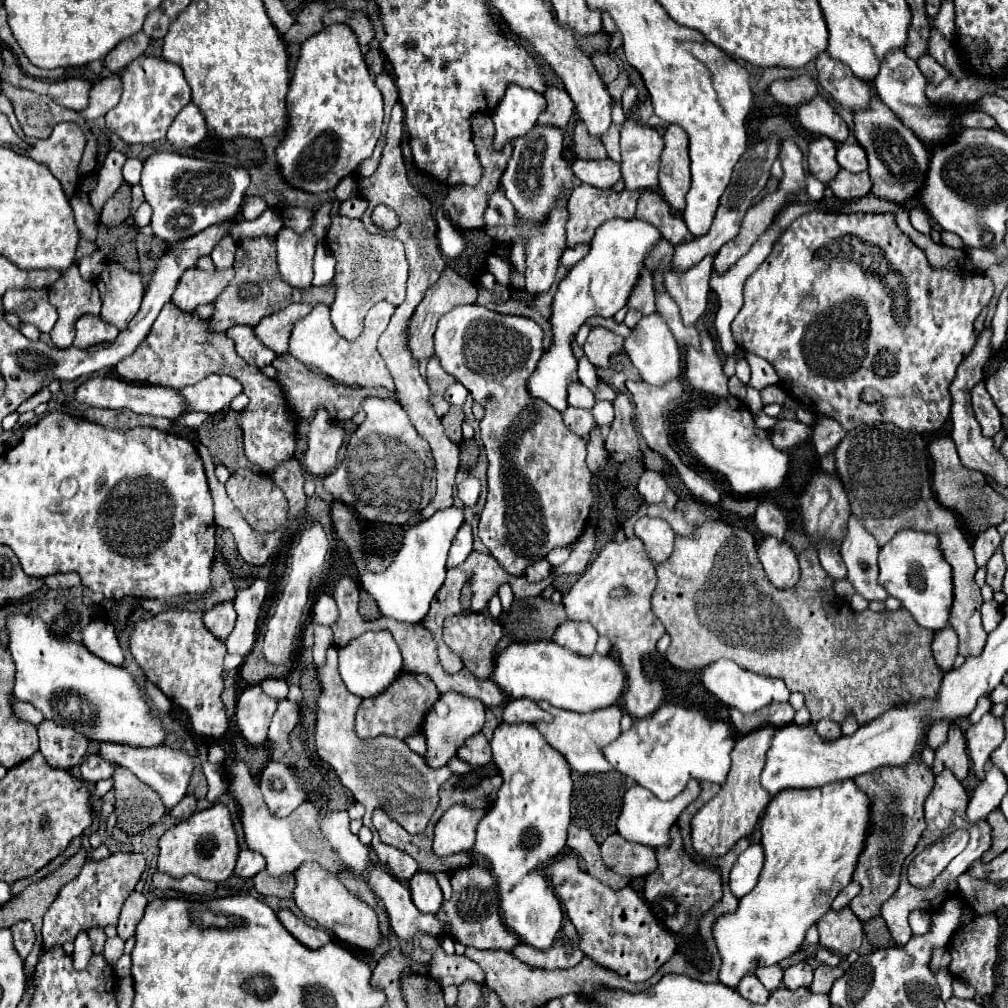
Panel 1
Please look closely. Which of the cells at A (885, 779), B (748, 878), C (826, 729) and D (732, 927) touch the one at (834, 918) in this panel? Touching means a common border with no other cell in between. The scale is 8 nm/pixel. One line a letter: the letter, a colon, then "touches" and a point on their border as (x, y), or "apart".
A: touches (855, 913)
B: apart
C: apart
D: touches (823, 916)

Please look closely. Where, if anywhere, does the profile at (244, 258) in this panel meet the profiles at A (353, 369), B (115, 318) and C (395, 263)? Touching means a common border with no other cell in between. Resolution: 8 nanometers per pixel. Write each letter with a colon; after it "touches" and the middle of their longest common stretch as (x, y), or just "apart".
A: touches (321, 303)
B: apart
C: touches (334, 294)

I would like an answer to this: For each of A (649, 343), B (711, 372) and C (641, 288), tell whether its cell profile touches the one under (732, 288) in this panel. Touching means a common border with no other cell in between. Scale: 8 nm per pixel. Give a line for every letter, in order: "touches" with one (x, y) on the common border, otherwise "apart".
A: apart
B: touches (716, 343)
C: apart

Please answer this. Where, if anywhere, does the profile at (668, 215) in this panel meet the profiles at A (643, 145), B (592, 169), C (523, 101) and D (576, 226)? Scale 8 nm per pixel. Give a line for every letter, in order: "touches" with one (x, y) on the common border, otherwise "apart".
A: touches (649, 189)
B: apart
C: apart
D: touches (637, 203)

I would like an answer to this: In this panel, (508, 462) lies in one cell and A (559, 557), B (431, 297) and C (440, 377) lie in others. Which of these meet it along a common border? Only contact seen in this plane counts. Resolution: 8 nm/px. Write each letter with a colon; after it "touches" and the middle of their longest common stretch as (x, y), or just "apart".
A: touches (558, 547)
B: touches (441, 317)
C: touches (445, 370)

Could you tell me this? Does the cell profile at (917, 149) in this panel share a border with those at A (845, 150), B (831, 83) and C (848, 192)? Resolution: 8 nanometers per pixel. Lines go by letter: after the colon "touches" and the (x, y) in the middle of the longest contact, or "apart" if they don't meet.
A: touches (865, 154)
B: touches (867, 103)
C: touches (871, 180)

